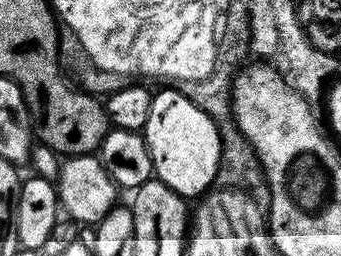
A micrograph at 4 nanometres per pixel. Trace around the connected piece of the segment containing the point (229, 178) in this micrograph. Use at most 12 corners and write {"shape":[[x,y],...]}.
{"shape":[[216,53],[205,78],[169,78],[222,140],[214,185],[244,190],[268,215],[267,178],[231,111],[233,54]]}

